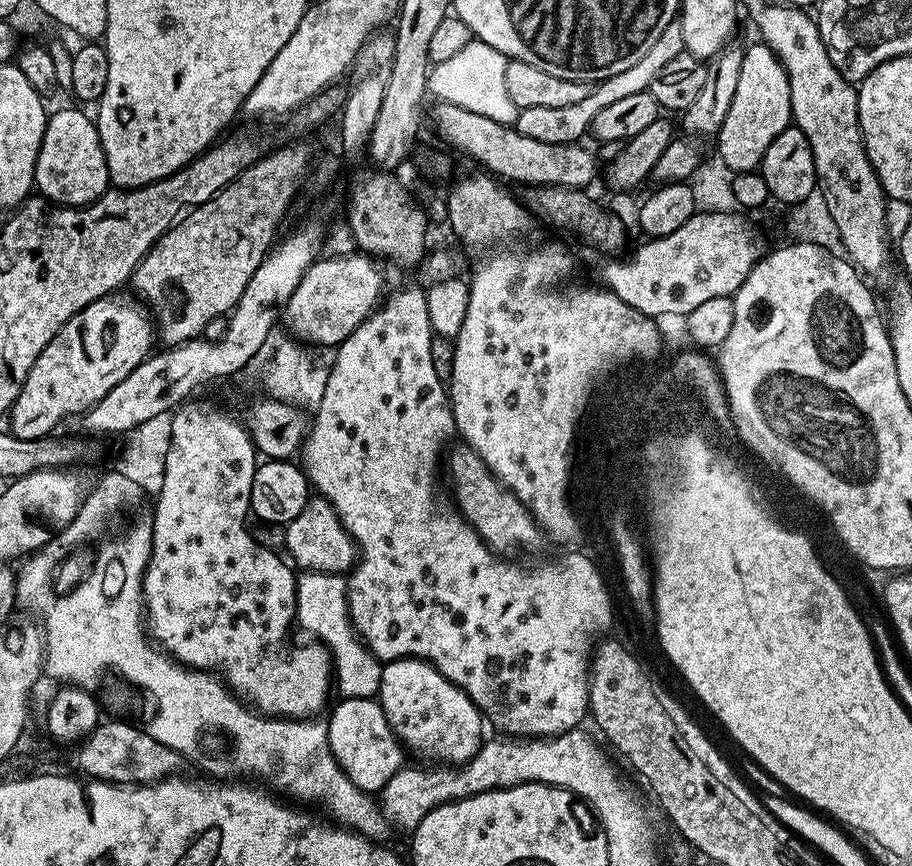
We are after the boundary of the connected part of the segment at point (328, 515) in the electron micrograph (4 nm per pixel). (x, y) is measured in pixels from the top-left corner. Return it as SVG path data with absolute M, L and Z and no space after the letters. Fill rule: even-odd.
M319 494L309 498L306 506L302 506L302 514L298 514L298 518L294 518L286 525L284 548L291 563L305 572L348 574L358 559L356 544L342 526L334 506L330 506L330 502L326 502Z

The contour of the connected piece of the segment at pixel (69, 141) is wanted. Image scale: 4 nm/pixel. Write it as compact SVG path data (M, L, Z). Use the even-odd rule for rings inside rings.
M76 106L49 115L42 146L38 150L35 191L54 204L83 206L94 203L109 187L106 154L102 150L95 119L89 113L87 116L79 112Z

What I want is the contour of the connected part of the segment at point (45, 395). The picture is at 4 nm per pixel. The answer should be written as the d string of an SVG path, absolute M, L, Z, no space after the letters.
M112 294L102 300L95 300L90 306L86 306L78 314L70 317L50 338L46 350L38 354L34 366L30 366L30 374L18 394L18 398L12 403L10 419L12 426L10 432L18 439L42 439L55 433L55 428L63 422L67 416L79 417L92 409L99 400L106 398L126 374L133 372L142 361L148 359L152 348L152 336L154 340L154 320L149 309L139 299L131 295Z

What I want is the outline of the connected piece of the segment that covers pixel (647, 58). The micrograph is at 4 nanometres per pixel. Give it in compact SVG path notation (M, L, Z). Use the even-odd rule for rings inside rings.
M674 22L664 31L662 38L658 38L658 42L654 42L654 46L650 46L650 50L646 50L646 54L642 54L642 58L638 58L634 66L630 66L630 70L622 70L610 78L599 81L592 87L590 94L586 94L586 98L581 98L579 102L574 102L571 106L530 106L519 109L514 126L522 134L526 134L526 138L538 138L538 142L577 143L581 139L580 135L591 129L594 118L598 118L599 112L605 106L611 106L612 103L620 101L621 98L627 98L630 94L642 94L649 91L654 74L658 74L658 70L662 70L666 62L678 58L678 54L682 51L685 51L685 46L680 38L680 25Z

